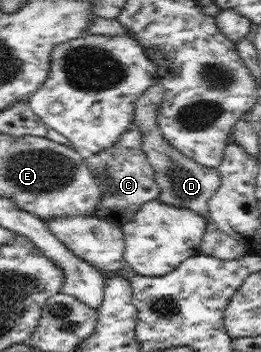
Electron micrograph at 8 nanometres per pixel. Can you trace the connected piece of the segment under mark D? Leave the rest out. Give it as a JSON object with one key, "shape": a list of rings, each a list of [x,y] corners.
{"shape":[[[159,82],[152,84],[148,90],[142,94],[135,104],[135,117],[132,125],[140,130],[142,134],[142,147],[146,158],[154,169],[156,183],[161,189],[159,199],[171,206],[188,208],[199,213],[204,219],[208,219],[209,201],[221,186],[221,176],[216,168],[204,167],[194,163],[192,159],[186,158],[186,155],[176,149],[170,142],[164,139],[158,121],[156,121],[156,112],[163,99],[163,85]]]}

